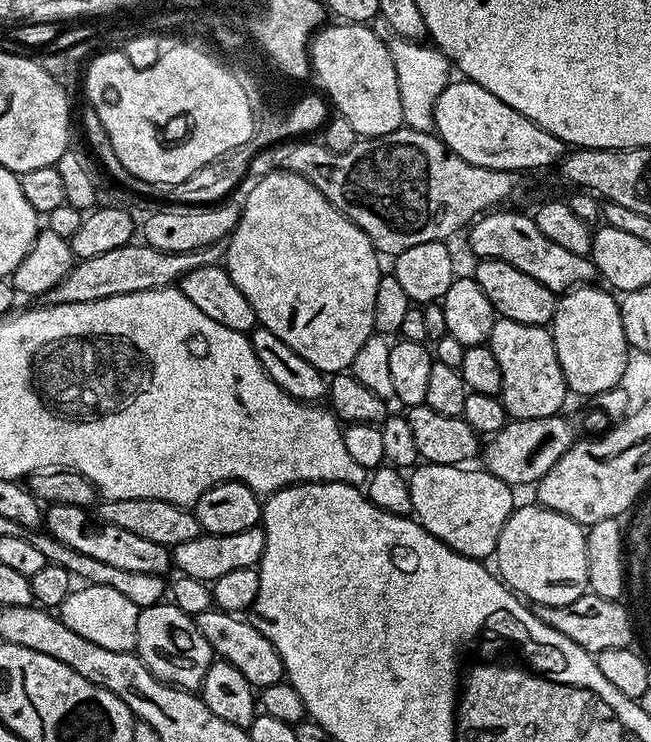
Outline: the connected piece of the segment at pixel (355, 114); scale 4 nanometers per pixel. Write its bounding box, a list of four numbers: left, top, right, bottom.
[310,22,404,138]

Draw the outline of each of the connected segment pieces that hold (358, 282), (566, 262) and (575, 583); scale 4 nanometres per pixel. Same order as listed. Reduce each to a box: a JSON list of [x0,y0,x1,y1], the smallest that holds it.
[[226,172,382,374],[467,211,597,294],[494,502,589,606]]

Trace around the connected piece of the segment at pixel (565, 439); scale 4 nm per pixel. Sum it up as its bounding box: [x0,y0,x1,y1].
[483,414,578,486]

